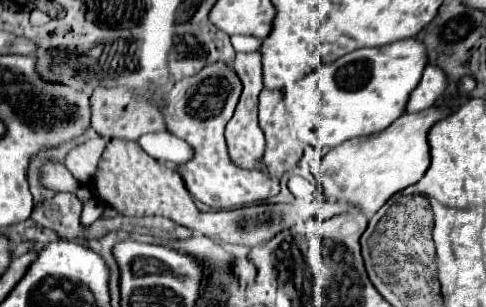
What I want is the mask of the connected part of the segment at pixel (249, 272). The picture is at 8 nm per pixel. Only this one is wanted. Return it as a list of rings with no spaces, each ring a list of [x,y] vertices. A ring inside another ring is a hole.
[[[235,256],[235,260],[233,260],[233,270],[235,270],[235,276],[239,278],[241,284],[251,286],[251,284],[255,282],[257,268],[255,268],[255,264],[253,264],[247,256]]]

